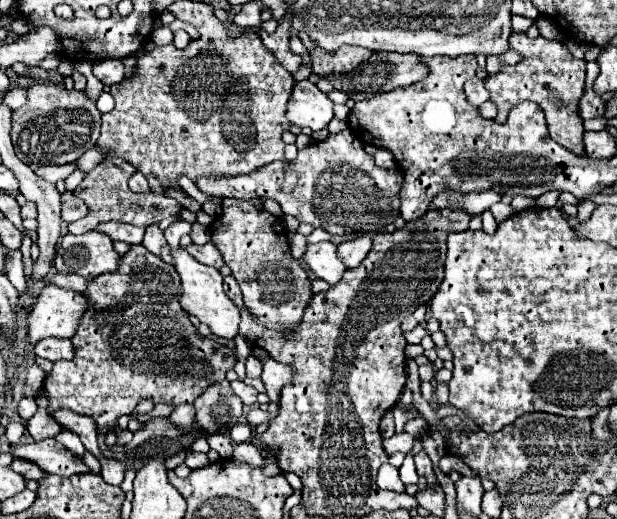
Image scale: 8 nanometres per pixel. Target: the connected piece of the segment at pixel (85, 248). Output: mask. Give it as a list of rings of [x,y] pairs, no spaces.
[[[93,230],[81,236],[67,234],[57,248],[55,268],[57,272],[79,274],[89,280],[103,272],[113,272],[117,262],[119,254],[113,250],[111,238]]]

